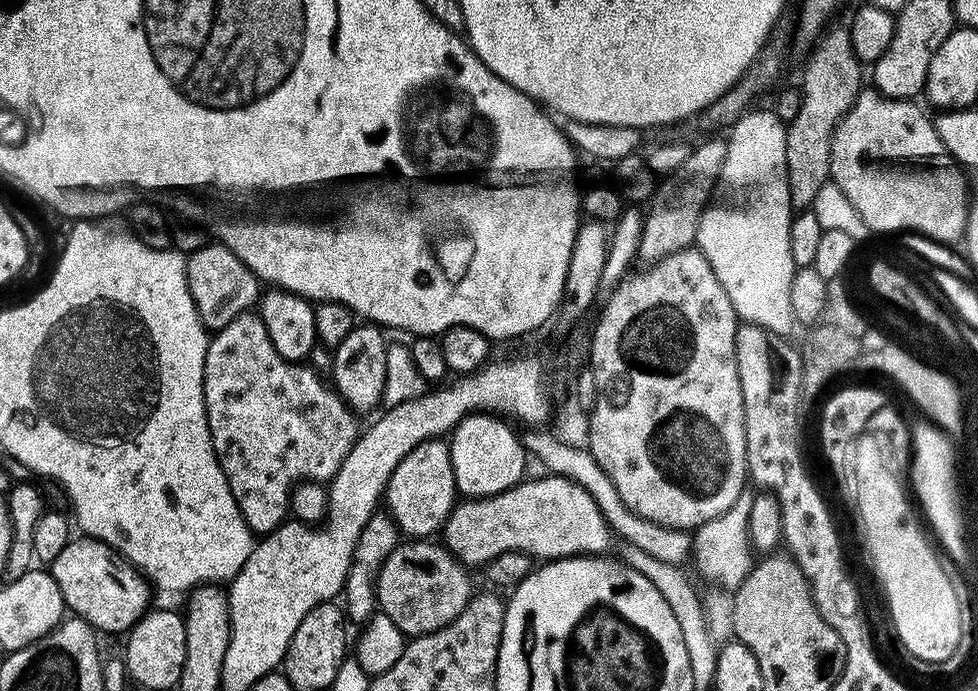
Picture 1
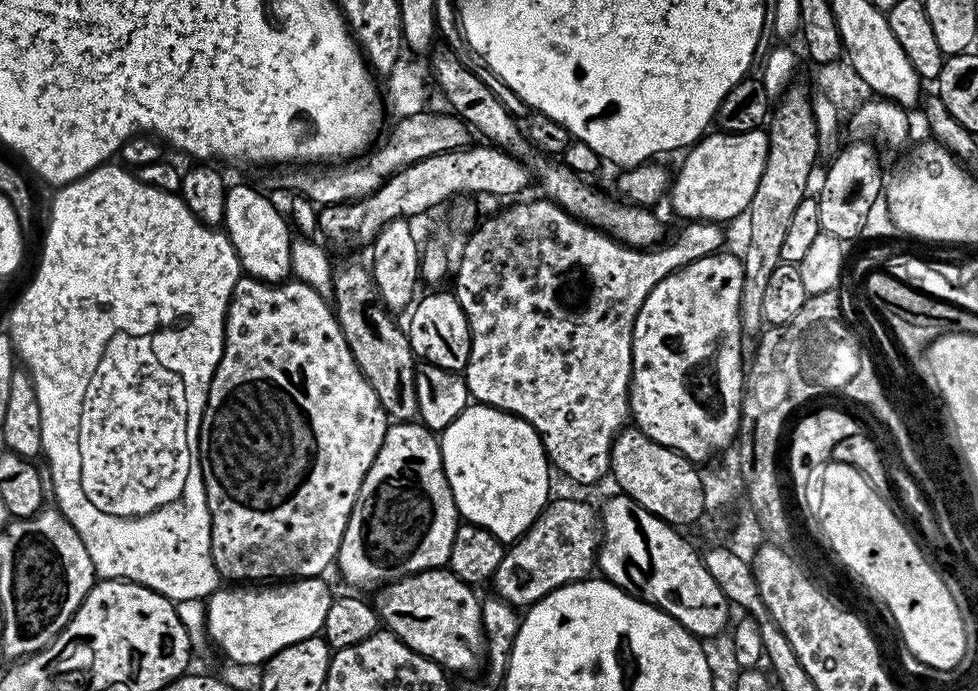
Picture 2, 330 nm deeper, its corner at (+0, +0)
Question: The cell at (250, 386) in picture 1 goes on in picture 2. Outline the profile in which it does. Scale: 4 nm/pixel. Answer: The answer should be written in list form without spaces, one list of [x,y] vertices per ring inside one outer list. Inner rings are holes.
[[[297,279],[290,282],[277,292],[275,292],[277,288],[272,286],[257,286],[252,282],[237,283],[225,318],[224,353],[218,362],[216,372],[212,375],[208,404],[204,407],[200,423],[200,465],[204,471],[204,493],[212,515],[210,526],[212,561],[221,578],[228,582],[272,582],[275,581],[272,580],[275,576],[284,576],[280,578],[320,576],[328,567],[331,569],[336,559],[336,552],[340,548],[344,527],[354,510],[358,490],[362,490],[362,482],[374,458],[378,458],[378,450],[386,438],[386,430],[390,423],[390,417],[384,411],[378,394],[356,365],[350,346],[336,320],[333,305],[309,284],[303,284]]]

